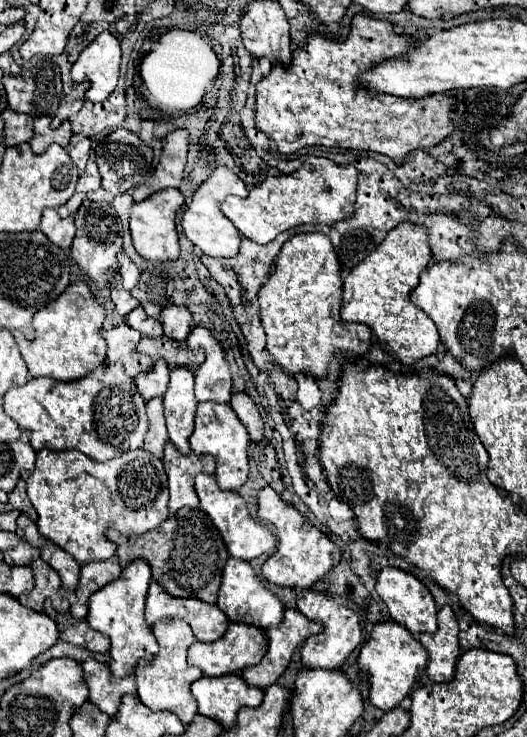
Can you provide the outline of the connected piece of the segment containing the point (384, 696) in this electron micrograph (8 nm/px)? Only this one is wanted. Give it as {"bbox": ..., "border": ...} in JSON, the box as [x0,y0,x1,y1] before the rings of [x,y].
{"bbox":[357,621,427,711],"border":[[[383,621],[373,627],[369,641],[359,653],[357,665],[369,683],[369,701],[379,709],[389,711],[409,695],[415,677],[427,667],[427,651],[403,625],[395,621]]]}

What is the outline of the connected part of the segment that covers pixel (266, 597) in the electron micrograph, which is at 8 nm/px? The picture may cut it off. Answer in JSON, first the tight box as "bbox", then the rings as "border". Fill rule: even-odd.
{"bbox":[217,557,283,629],"border":[[[231,557],[227,559],[227,565],[223,569],[217,607],[229,617],[229,621],[249,623],[249,625],[255,625],[259,629],[273,627],[273,625],[281,623],[281,619],[283,619],[281,601],[269,589],[265,589],[261,579],[253,573],[253,567],[241,559],[231,559]]]}

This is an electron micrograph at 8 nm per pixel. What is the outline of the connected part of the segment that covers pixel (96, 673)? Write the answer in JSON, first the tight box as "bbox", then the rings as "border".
{"bbox":[81,659,135,715],"border":[[[95,659],[81,663],[83,681],[89,687],[89,701],[97,705],[103,713],[115,715],[123,695],[135,695],[135,681],[129,679],[109,679],[109,667]]]}

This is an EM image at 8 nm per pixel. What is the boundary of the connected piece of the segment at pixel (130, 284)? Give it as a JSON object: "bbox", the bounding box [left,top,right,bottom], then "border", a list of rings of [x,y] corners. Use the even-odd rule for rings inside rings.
{"bbox":[118,252,141,291],"border":[[[125,252],[118,255],[119,260],[119,273],[121,273],[121,283],[125,291],[131,291],[137,283],[139,283],[141,271],[133,265],[133,261],[127,257]]]}

